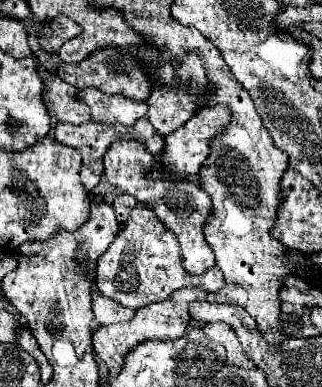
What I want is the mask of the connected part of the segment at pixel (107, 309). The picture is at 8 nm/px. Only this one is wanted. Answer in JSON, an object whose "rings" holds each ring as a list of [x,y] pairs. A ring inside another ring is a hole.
{"rings":[[[99,291],[93,293],[93,307],[95,307],[95,319],[101,323],[101,325],[109,325],[109,323],[123,323],[123,321],[129,321],[135,311],[133,309],[127,309],[119,303],[115,303],[113,299],[107,299],[103,297]]]}

